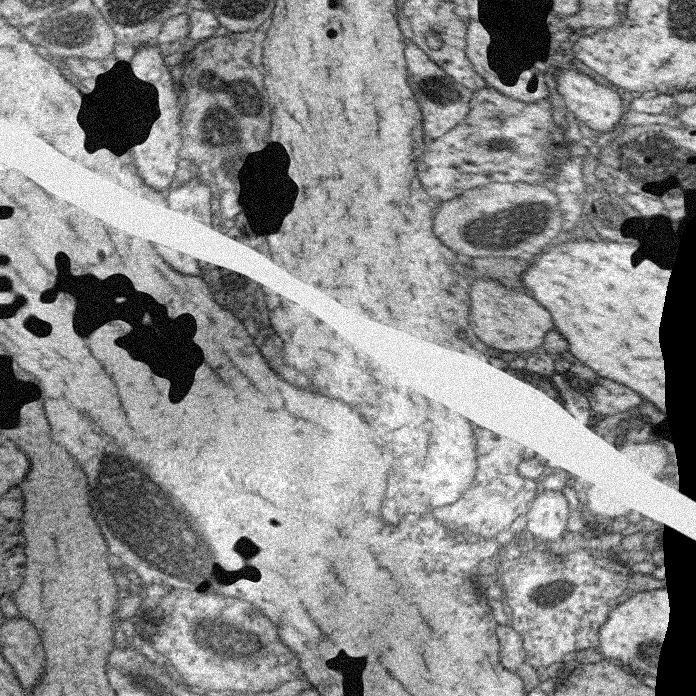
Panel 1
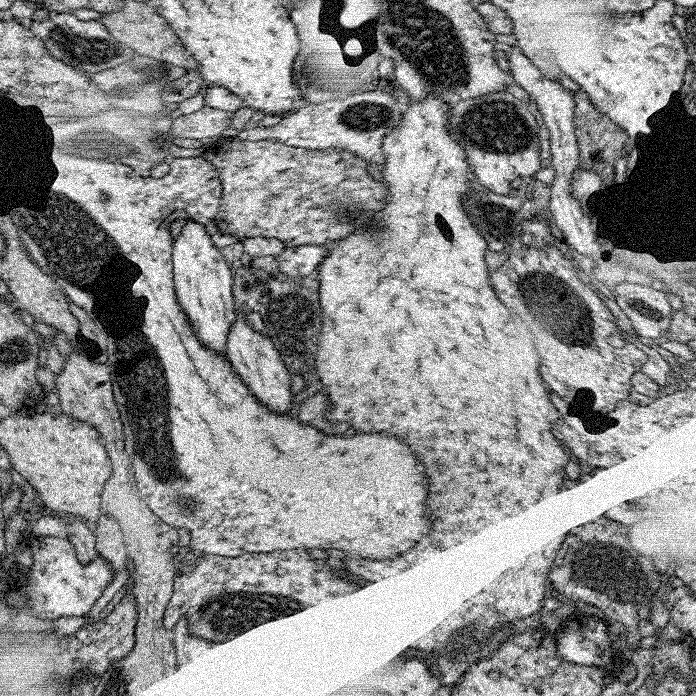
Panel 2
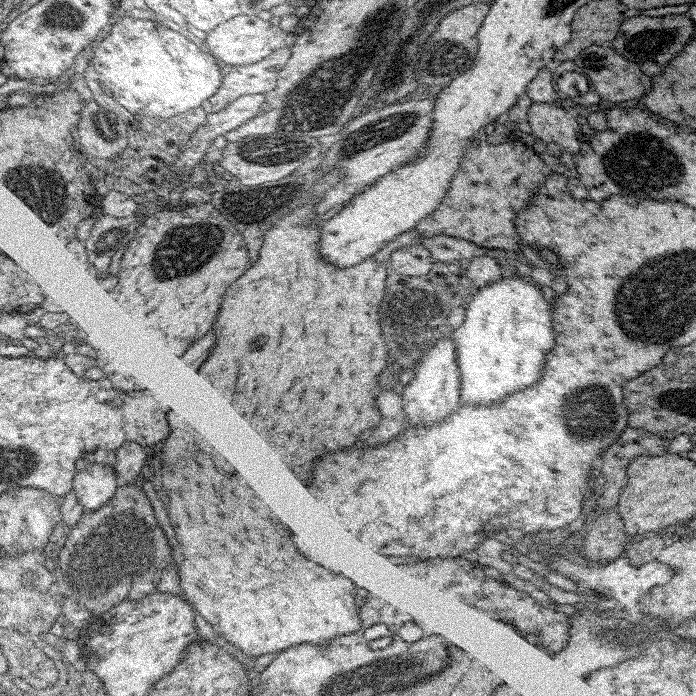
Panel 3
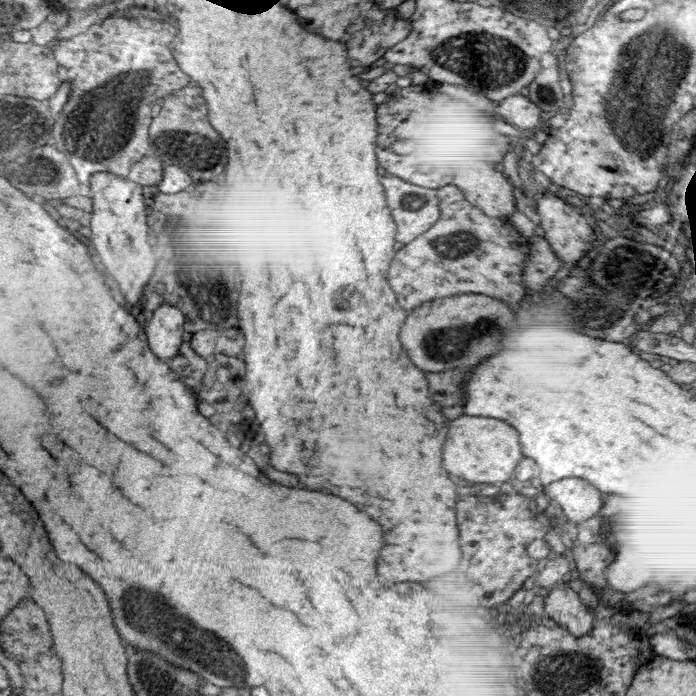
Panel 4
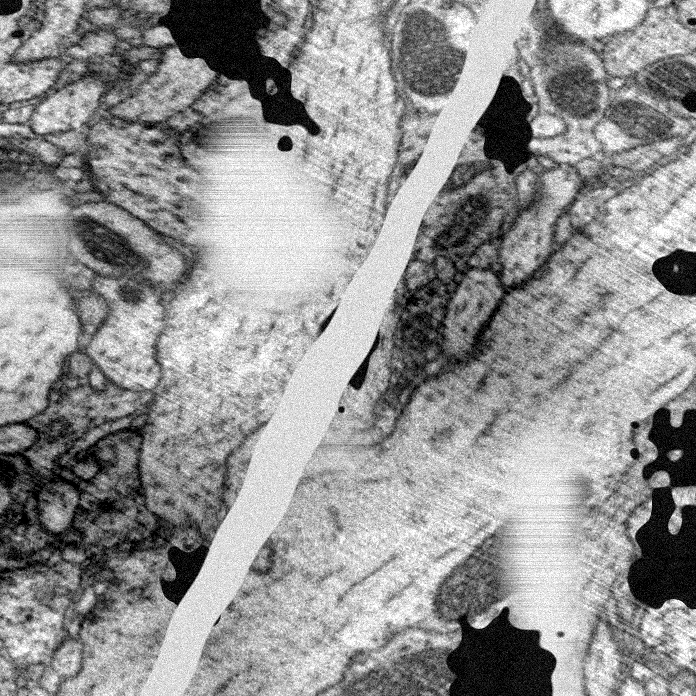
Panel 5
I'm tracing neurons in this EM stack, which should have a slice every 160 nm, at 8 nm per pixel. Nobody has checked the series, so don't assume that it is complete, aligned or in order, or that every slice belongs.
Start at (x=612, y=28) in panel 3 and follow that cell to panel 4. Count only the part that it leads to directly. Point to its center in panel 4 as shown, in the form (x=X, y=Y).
(x=4, y=68)

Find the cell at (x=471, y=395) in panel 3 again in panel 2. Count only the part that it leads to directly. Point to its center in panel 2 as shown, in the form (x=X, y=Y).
(x=202, y=284)

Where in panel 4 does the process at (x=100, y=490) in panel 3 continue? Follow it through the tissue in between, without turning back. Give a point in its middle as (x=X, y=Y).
(x=567, y=611)

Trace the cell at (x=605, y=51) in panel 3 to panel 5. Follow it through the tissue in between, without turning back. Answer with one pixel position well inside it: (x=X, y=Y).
(x=633, y=119)

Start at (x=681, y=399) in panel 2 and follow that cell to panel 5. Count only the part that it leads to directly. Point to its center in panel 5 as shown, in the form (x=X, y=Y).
(x=70, y=414)

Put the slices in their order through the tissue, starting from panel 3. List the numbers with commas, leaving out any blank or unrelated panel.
3, 2, 5, 1, 4

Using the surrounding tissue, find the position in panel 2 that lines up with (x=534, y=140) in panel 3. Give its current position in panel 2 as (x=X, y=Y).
(x=206, y=142)

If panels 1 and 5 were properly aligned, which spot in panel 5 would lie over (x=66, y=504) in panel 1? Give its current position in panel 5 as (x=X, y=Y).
(x=583, y=554)

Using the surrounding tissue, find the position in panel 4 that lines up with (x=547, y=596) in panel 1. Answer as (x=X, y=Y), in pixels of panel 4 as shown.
(x=564, y=679)

